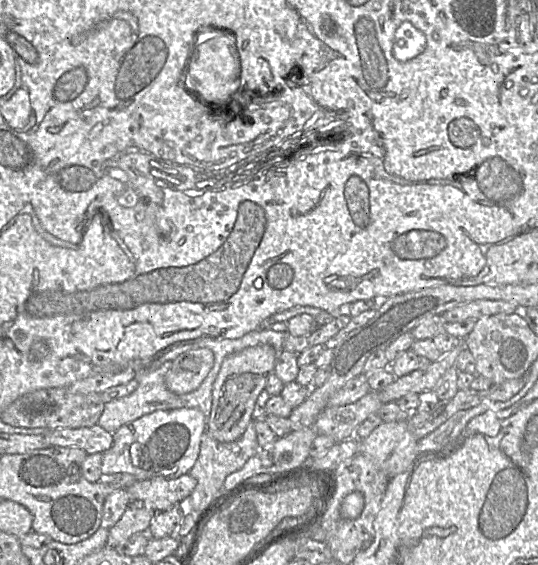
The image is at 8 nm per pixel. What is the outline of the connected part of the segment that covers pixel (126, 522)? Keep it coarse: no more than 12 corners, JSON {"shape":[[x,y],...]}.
{"shape":[[130,502],[109,528],[106,546],[116,548],[147,533],[155,510]]}

